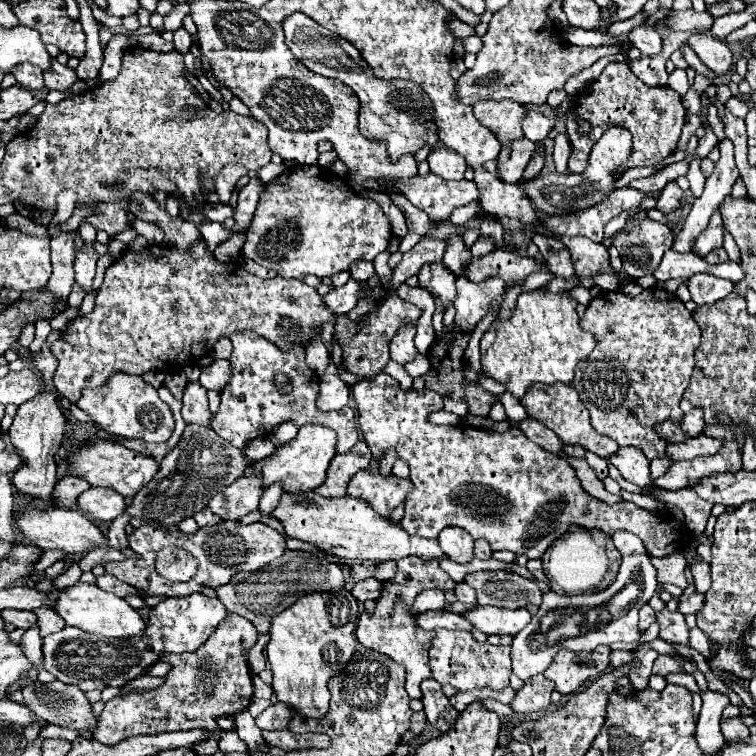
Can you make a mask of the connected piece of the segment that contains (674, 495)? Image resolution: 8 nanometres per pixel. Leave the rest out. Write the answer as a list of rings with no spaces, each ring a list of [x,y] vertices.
[[[655,489],[655,495],[667,505],[677,505],[683,509],[685,523],[693,535],[701,535],[705,531],[707,519],[713,509],[711,501],[701,499],[693,489],[679,489],[679,491]]]

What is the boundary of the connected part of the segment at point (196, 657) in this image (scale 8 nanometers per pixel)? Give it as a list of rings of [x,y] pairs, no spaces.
[[[227,613],[217,631],[197,651],[165,657],[165,661],[169,661],[173,669],[167,673],[165,683],[161,687],[145,691],[141,695],[119,695],[107,701],[103,713],[99,715],[99,725],[93,737],[101,743],[113,745],[133,735],[159,735],[169,731],[189,731],[205,727],[211,731],[209,751],[195,751],[195,753],[197,755],[217,753],[221,729],[215,725],[215,719],[237,715],[251,703],[253,685],[243,651],[253,647],[255,641],[257,641],[255,627],[247,619],[235,613]]]

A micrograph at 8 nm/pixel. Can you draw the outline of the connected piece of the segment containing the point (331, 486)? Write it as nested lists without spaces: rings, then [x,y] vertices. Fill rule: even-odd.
[[[359,441],[351,451],[335,455],[327,469],[327,479],[315,489],[317,495],[341,497],[347,495],[347,481],[361,469],[367,469],[371,463],[371,451],[365,441]]]

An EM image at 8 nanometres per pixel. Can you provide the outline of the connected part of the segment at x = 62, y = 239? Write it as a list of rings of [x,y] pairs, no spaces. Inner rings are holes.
[[[59,233],[51,239],[51,263],[53,273],[47,283],[53,295],[69,295],[75,283],[73,273],[73,259],[75,259],[75,237],[71,233]]]

